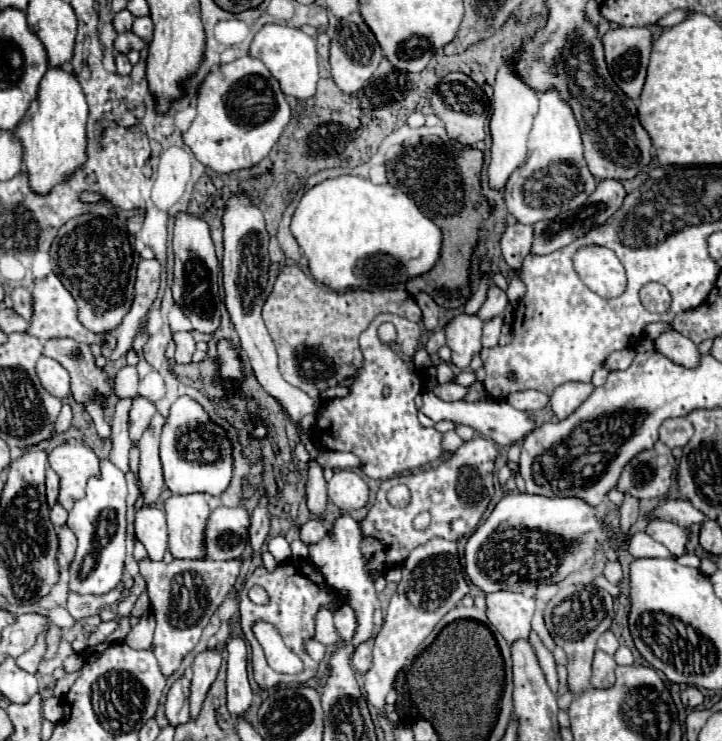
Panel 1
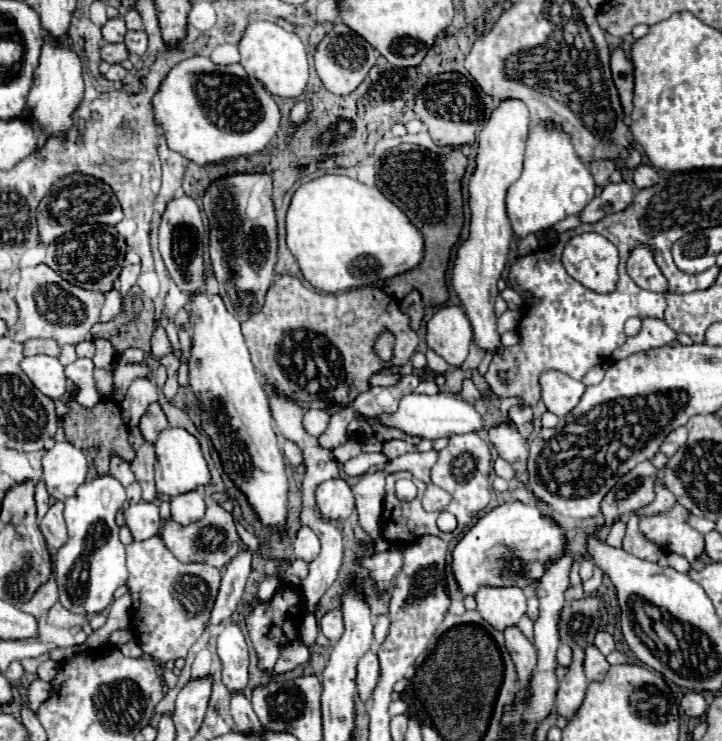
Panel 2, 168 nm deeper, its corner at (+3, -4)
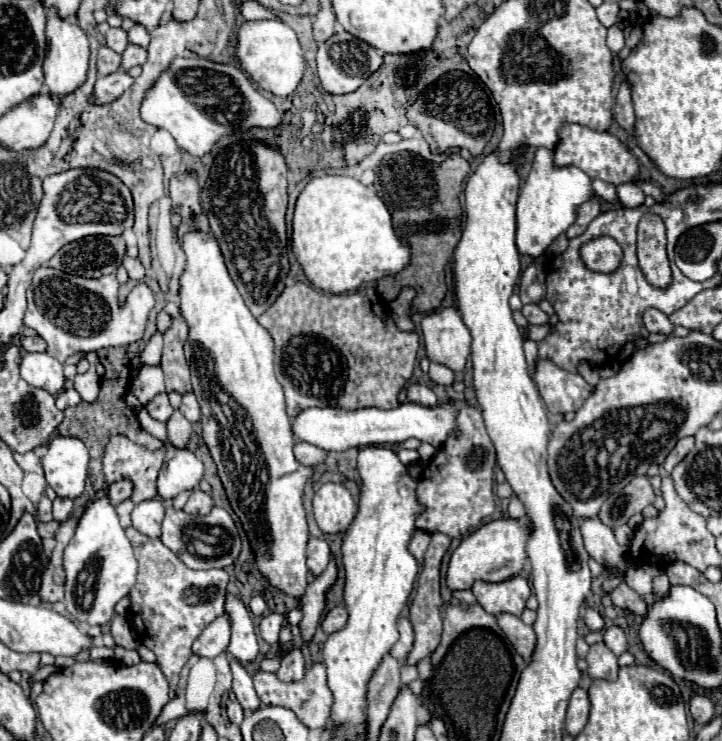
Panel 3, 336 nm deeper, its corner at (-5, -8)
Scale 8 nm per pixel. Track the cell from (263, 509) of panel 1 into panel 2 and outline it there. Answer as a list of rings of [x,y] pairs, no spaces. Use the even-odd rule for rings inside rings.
[[[240,552],[226,566],[226,570],[222,574],[222,584],[220,584],[220,590],[218,590],[214,610],[212,610],[206,626],[230,620],[230,616],[236,610],[236,606],[240,602],[240,596],[244,592],[246,578],[250,574],[250,562],[252,562],[252,552]]]

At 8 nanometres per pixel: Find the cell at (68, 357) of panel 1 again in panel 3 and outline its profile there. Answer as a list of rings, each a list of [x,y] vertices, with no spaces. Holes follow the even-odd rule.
[[[34,336],[34,338],[22,338],[22,348],[26,352],[42,352],[46,350],[46,344],[40,336]]]

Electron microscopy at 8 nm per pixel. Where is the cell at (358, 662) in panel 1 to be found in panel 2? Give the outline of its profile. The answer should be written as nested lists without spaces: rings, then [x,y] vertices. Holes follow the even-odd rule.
[[[366,652],[360,662],[358,662],[358,676],[356,676],[356,686],[358,686],[358,694],[364,702],[368,702],[372,698],[372,692],[378,684],[380,678],[380,662],[378,656],[374,652]]]

